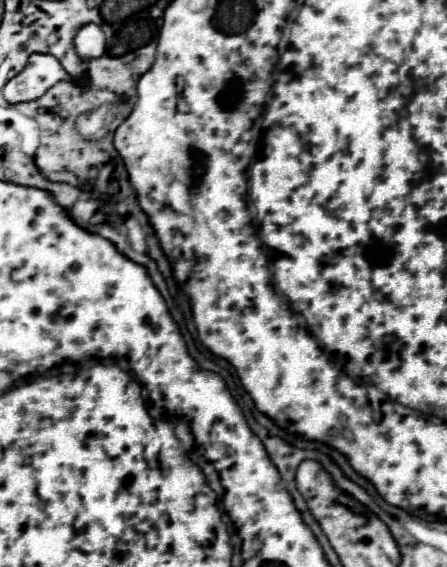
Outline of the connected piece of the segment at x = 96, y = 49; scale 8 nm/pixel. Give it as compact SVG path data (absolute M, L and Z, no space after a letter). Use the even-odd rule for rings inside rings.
M83 25L77 31L73 43L75 43L75 51L81 61L97 59L106 52L105 35L99 25Z

